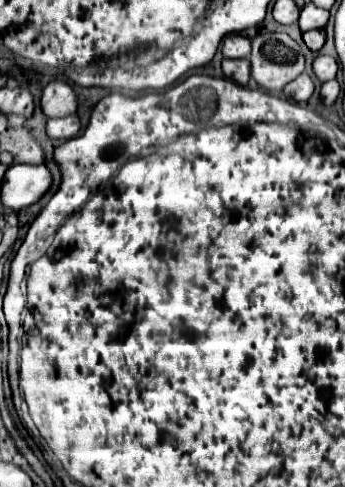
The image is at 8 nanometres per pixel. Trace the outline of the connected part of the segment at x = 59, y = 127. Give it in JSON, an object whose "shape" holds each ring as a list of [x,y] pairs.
{"shape":[[[69,114],[63,118],[49,118],[47,122],[47,134],[53,140],[69,140],[75,138],[81,130],[81,120],[77,114]]]}

